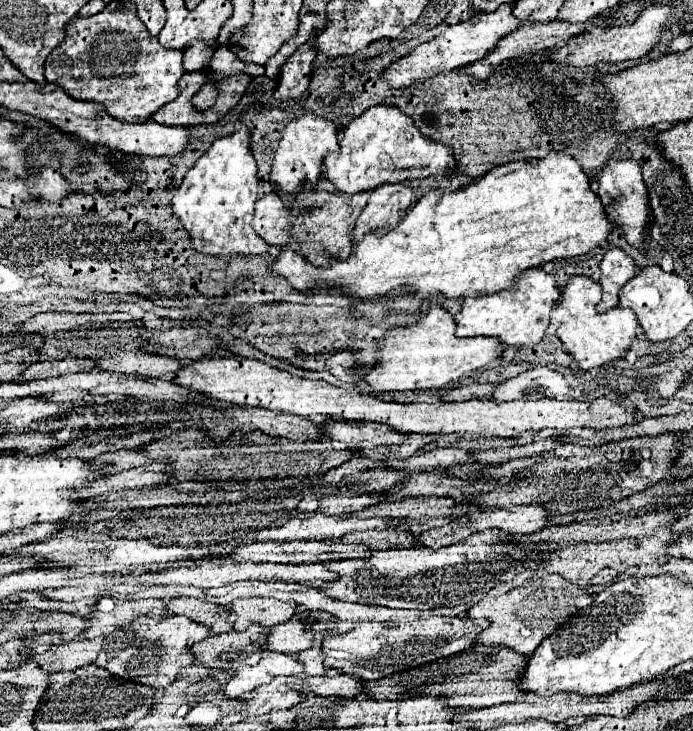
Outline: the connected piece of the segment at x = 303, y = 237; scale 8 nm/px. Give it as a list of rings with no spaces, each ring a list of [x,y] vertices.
[[[304,187],[304,191],[298,193],[294,199],[294,209],[286,209],[282,197],[276,191],[272,191],[256,203],[252,227],[268,245],[274,245],[278,249],[290,247],[296,253],[306,255],[306,259],[314,267],[330,267],[332,259],[346,259],[350,255],[352,229],[368,197],[370,191],[346,195],[338,191],[326,193],[312,187]]]

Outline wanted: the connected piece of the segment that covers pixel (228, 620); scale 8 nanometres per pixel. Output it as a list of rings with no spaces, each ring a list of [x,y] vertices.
[[[176,597],[168,605],[170,615],[184,615],[204,627],[210,627],[212,633],[228,633],[234,623],[234,615],[230,615],[224,607],[208,603],[208,601],[198,601],[190,597]]]

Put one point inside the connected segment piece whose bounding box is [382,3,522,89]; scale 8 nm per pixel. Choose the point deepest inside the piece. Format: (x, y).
(461, 44)

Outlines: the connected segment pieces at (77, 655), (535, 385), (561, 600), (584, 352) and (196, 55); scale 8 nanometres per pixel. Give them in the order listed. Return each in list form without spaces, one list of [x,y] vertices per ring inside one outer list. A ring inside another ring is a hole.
[[[102,637],[88,639],[88,641],[70,641],[58,647],[50,647],[44,653],[30,655],[32,661],[36,661],[44,671],[48,673],[60,673],[60,671],[72,671],[84,665],[90,665],[96,655],[100,653]]]
[[[534,367],[526,373],[520,373],[514,379],[500,383],[490,395],[492,401],[514,401],[514,399],[542,399],[542,397],[568,397],[570,387],[564,383],[564,377],[548,367]]]
[[[546,575],[530,579],[512,591],[488,597],[468,609],[470,619],[484,617],[488,629],[484,629],[476,639],[480,645],[504,645],[514,649],[520,655],[530,655],[548,635],[552,635],[568,617],[586,607],[592,601],[592,595],[586,595],[582,589],[574,587],[560,575]]]
[[[572,277],[562,293],[560,303],[552,309],[552,325],[556,327],[556,335],[568,347],[568,353],[576,359],[582,371],[604,367],[626,357],[632,341],[638,337],[638,319],[634,311],[614,307],[606,313],[598,313],[596,305],[600,299],[600,283],[588,277]]]
[[[194,40],[184,49],[184,61],[182,67],[186,73],[196,73],[196,71],[206,71],[210,67],[212,53],[218,49],[218,43],[212,47],[204,41]]]

